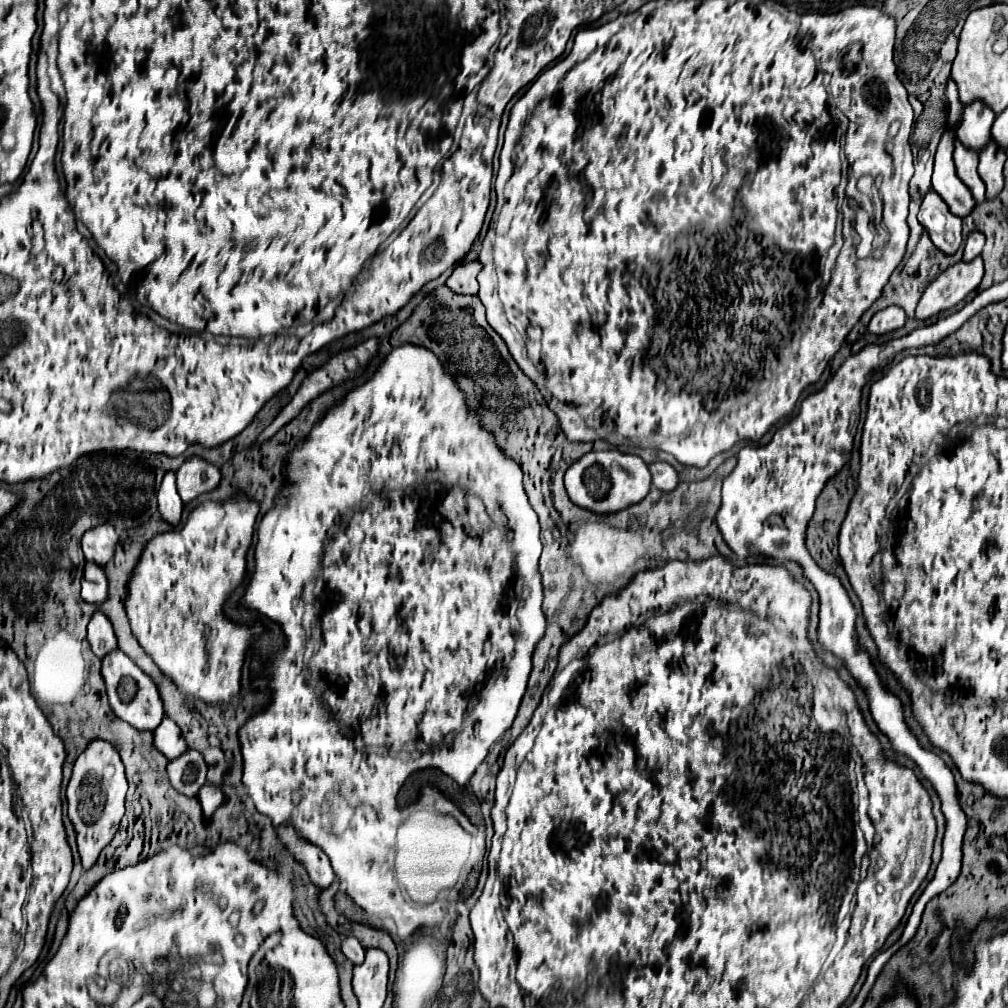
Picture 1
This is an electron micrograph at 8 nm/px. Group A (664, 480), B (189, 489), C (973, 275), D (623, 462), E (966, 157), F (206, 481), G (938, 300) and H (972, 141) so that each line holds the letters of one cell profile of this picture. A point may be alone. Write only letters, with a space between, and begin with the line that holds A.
A
B F
C G
D
E
H

